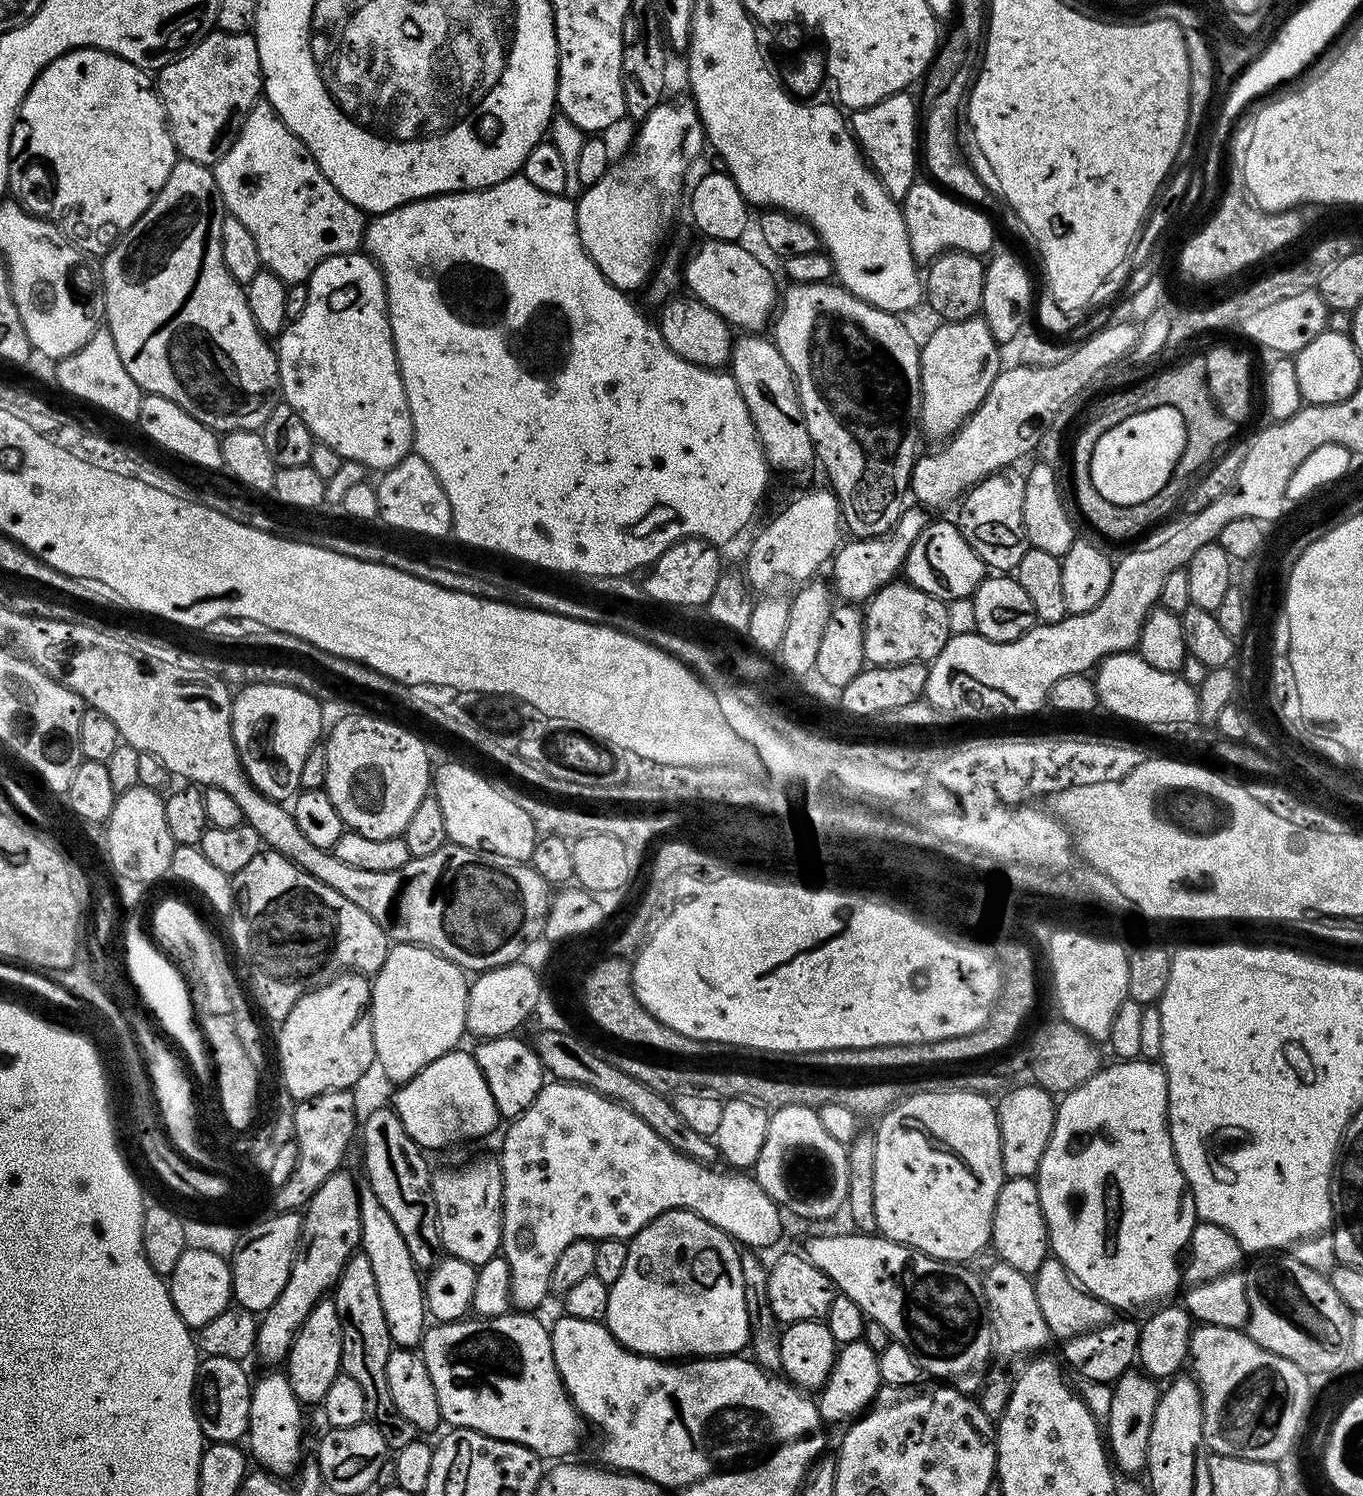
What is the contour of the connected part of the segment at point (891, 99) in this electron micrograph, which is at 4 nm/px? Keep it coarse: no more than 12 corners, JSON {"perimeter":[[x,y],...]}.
{"perimeter":[[907,91],[853,111],[864,159],[897,202],[918,180]]}

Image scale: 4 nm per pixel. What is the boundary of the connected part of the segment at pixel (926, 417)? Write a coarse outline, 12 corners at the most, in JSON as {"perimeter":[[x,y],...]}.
{"perimeter":[[983,318],[949,320],[920,349],[920,422],[944,442],[1000,375]]}

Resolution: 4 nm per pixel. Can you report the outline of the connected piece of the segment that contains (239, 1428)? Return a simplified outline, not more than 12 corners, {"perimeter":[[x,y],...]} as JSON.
{"perimeter":[[204,1356],[192,1406],[205,1441],[247,1437],[253,1381],[239,1360]]}

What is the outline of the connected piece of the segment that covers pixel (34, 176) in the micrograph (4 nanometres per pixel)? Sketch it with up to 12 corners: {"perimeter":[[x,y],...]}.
{"perimeter":[[75,48],[12,127],[8,186],[107,253],[178,159],[149,73]]}

